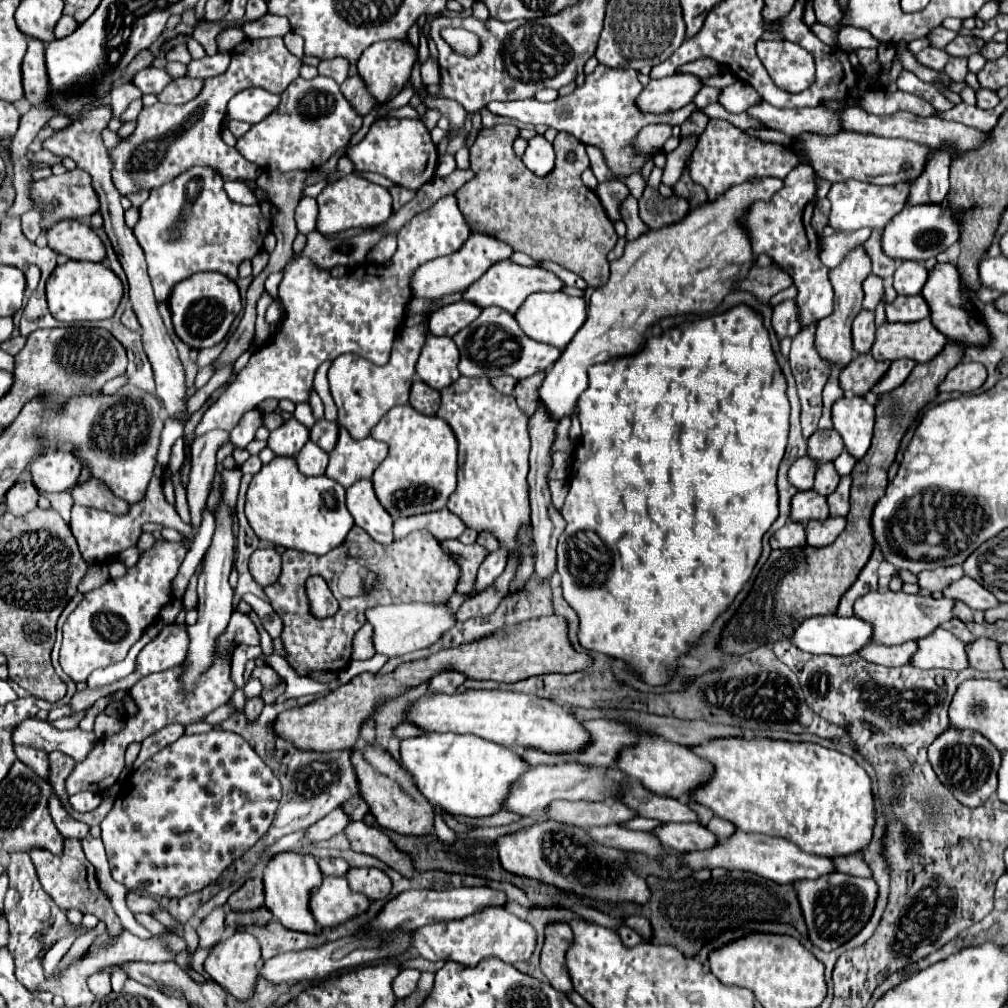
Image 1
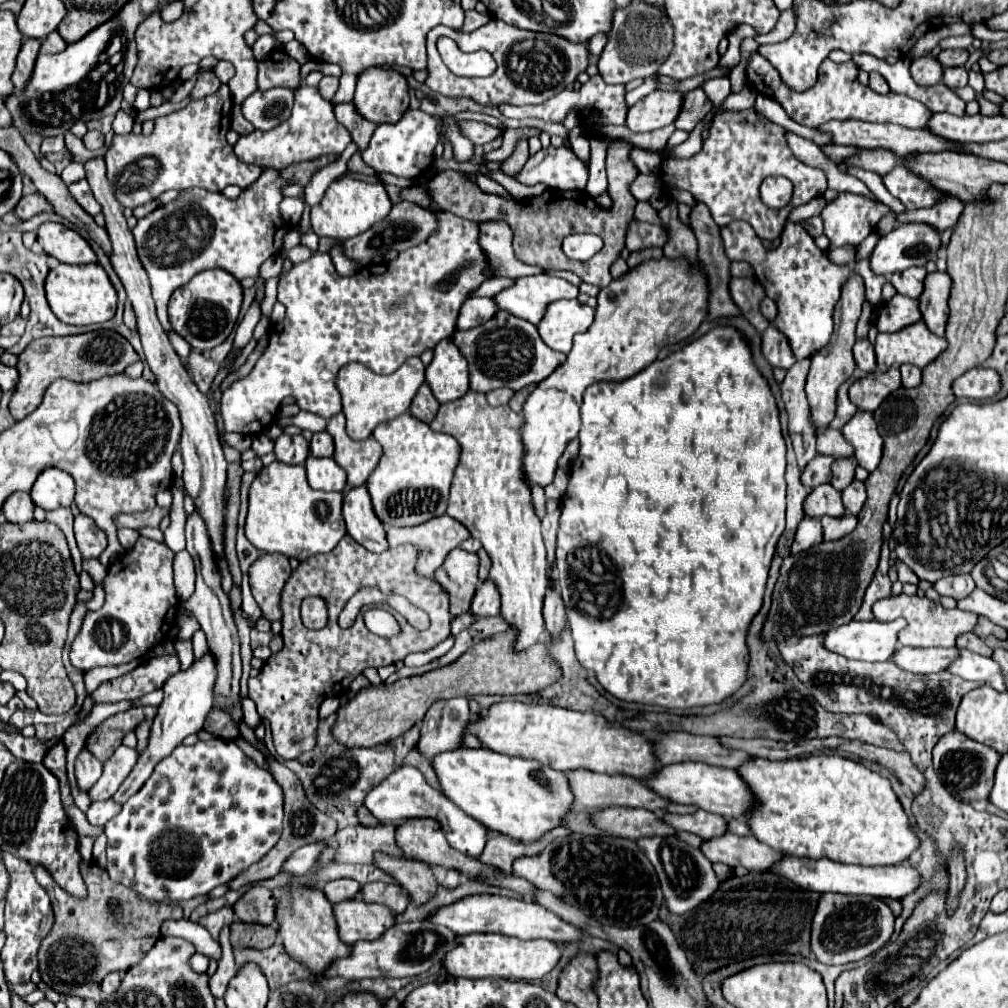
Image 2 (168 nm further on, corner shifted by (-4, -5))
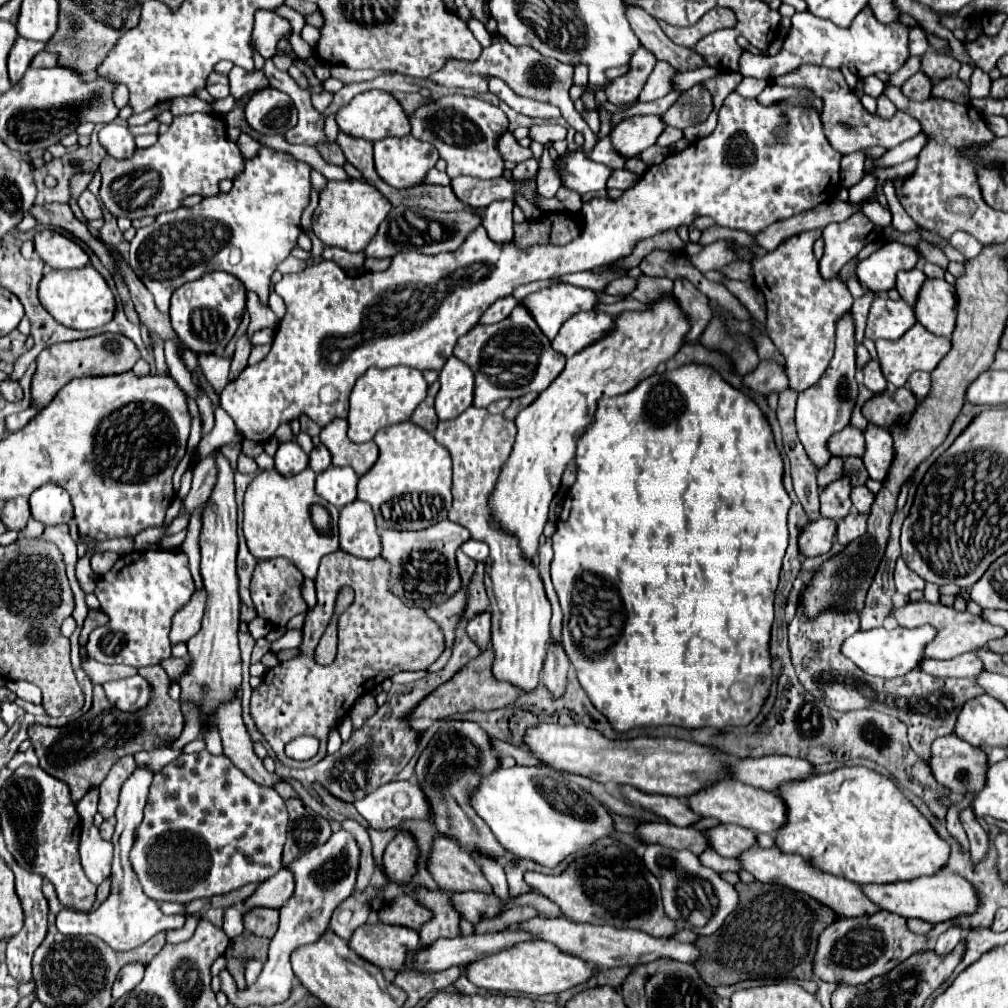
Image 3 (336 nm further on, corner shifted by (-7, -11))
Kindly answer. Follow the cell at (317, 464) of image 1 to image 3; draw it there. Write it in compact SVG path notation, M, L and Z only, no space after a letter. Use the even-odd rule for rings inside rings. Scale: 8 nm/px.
M330 466L328 470L324 470L324 474L318 474L316 478L316 494L320 494L332 506L342 508L356 500L356 484L358 476L352 468Z

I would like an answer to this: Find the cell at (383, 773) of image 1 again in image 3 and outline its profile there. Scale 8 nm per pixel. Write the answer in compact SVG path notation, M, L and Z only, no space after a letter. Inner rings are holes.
M438 836L428 862L428 872L436 884L446 892L484 892L492 894L492 886L482 874L480 864L476 864L470 852L458 848L454 840Z

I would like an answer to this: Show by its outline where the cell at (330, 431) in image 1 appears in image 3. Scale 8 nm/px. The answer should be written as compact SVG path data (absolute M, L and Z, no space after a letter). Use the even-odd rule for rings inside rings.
M318 444L318 446L310 452L310 464L308 464L308 466L310 466L316 474L320 474L320 472L324 472L330 464L332 464L332 460L330 460L328 448L326 448L324 444Z

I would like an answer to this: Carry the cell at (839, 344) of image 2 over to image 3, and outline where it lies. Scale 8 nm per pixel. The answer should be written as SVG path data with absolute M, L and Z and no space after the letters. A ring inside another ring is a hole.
M844 316L838 324L838 336L836 336L836 354L824 372L824 376L808 390L798 396L796 404L796 430L798 438L808 454L808 458L814 462L816 468L822 468L830 460L828 450L828 438L842 428L850 424L852 410L856 406L858 398L858 382L856 382L856 344L854 344L854 322L852 316Z

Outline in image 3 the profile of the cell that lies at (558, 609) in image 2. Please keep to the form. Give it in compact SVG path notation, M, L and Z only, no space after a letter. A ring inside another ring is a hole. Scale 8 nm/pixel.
M562 646L560 648L550 648L544 670L542 670L542 684L550 690L552 698L562 698L566 692L566 676L568 676L570 664L568 658L564 656Z

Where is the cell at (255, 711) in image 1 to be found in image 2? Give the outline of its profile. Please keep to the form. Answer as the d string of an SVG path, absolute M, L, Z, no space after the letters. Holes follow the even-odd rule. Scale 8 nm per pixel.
M271 754L265 756L265 762L269 766L269 772L273 774L273 778L277 780L277 784L283 788L285 792L285 818L283 818L283 834L279 838L279 842L275 844L273 850L269 850L269 854L265 858L261 858L259 862L255 862L253 866L249 866L245 872L241 872L239 876L235 876L231 882L229 882L229 888L231 890L237 890L245 884L253 884L253 882L259 882L259 880L265 880L265 878L273 878L283 862L301 846L305 846L307 842L315 842L315 840L321 840L321 838L331 838L335 832L337 832L337 822L325 814L321 814L321 810L313 810L313 806L309 806L309 802L305 802L305 794L301 790L301 782L297 782L297 776L285 768L281 762L277 762Z

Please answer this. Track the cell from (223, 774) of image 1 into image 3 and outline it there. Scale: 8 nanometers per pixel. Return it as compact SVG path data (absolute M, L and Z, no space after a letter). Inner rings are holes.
M208 750L182 754L172 764L164 766L150 784L144 820L136 830L136 844L130 852L132 868L136 868L144 892L156 902L188 904L194 898L226 894L278 874L286 842L286 822L288 812L280 794L258 786L226 756L212 756Z

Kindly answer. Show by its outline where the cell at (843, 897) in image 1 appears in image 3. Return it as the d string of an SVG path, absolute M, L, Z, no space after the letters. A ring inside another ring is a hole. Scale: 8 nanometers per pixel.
M878 912L876 916L866 916L860 920L836 918L836 924L828 926L822 936L814 956L814 976L822 982L840 982L848 986L860 986L876 976L884 976L910 956L918 952L932 950L926 936L914 934L906 926L906 918Z

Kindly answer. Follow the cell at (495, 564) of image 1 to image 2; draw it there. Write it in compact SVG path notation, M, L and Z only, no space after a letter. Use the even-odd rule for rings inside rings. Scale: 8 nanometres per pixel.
M491 578L483 580L473 596L473 602L471 602L471 612L479 618L483 616L495 616L499 614L499 608L501 608L501 602L499 602L499 594L497 594L497 586L493 584Z

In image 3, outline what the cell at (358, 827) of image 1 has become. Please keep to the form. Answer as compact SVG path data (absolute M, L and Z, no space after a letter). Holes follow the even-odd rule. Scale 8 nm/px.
M418 888L416 898L424 906L432 908L432 912L434 912L434 920L424 924L424 928L420 930L422 948L428 948L438 938L456 938L456 936L460 936L460 916L450 908L448 892L442 892L442 890L430 892L426 888Z

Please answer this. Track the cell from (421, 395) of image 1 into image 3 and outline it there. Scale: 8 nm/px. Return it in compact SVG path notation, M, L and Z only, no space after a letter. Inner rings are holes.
M438 382L428 386L426 400L414 410L414 414L410 418L414 424L424 428L426 432L434 432L436 424L438 424L438 416L436 416L436 410L434 410L434 398L436 398L436 394L438 394Z

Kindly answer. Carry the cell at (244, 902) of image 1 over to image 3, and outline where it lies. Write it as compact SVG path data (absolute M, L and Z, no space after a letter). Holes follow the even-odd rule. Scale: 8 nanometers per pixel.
M254 908L244 914L244 926L248 932L264 938L272 938L278 928L278 910L272 908Z

